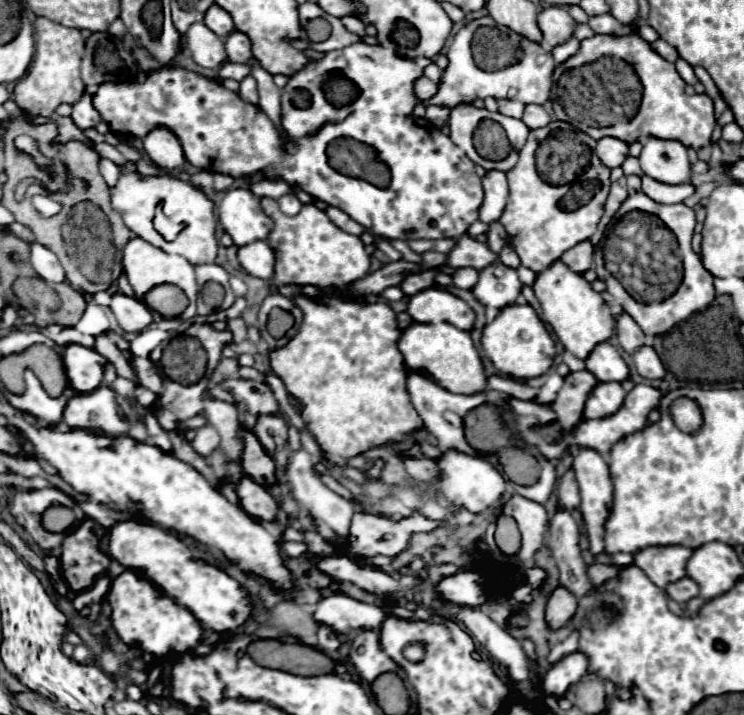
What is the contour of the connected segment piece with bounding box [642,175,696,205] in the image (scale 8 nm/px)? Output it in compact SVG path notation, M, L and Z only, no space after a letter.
M648 175L642 177L642 191L652 197L656 203L682 203L684 199L688 199L696 189L690 181L680 183L680 185L668 185L668 183L660 183Z

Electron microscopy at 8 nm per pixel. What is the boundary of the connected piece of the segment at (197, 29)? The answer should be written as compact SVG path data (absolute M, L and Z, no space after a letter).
M194 23L188 29L186 45L192 53L192 59L202 67L220 67L226 59L224 51L224 39L212 33L204 23Z

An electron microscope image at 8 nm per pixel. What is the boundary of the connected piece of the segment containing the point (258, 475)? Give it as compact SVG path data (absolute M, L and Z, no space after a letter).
M240 429L240 437L244 439L244 451L240 457L240 465L248 477L252 477L262 487L270 487L276 483L276 465L272 463L272 457L260 447L260 441L256 435L252 435L250 429Z

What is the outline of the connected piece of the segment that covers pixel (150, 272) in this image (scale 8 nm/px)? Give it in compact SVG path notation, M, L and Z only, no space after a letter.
M132 237L126 247L124 247L124 257L122 257L122 263L124 263L124 273L128 275L128 281L134 289L134 285L160 285L160 283L174 283L178 285L190 299L190 305L188 309L178 317L182 321L188 321L196 315L196 295L198 295L198 283L196 283L196 277L194 277L194 267L180 255L168 255L164 253L162 249L150 245L148 241L140 239L140 237Z

